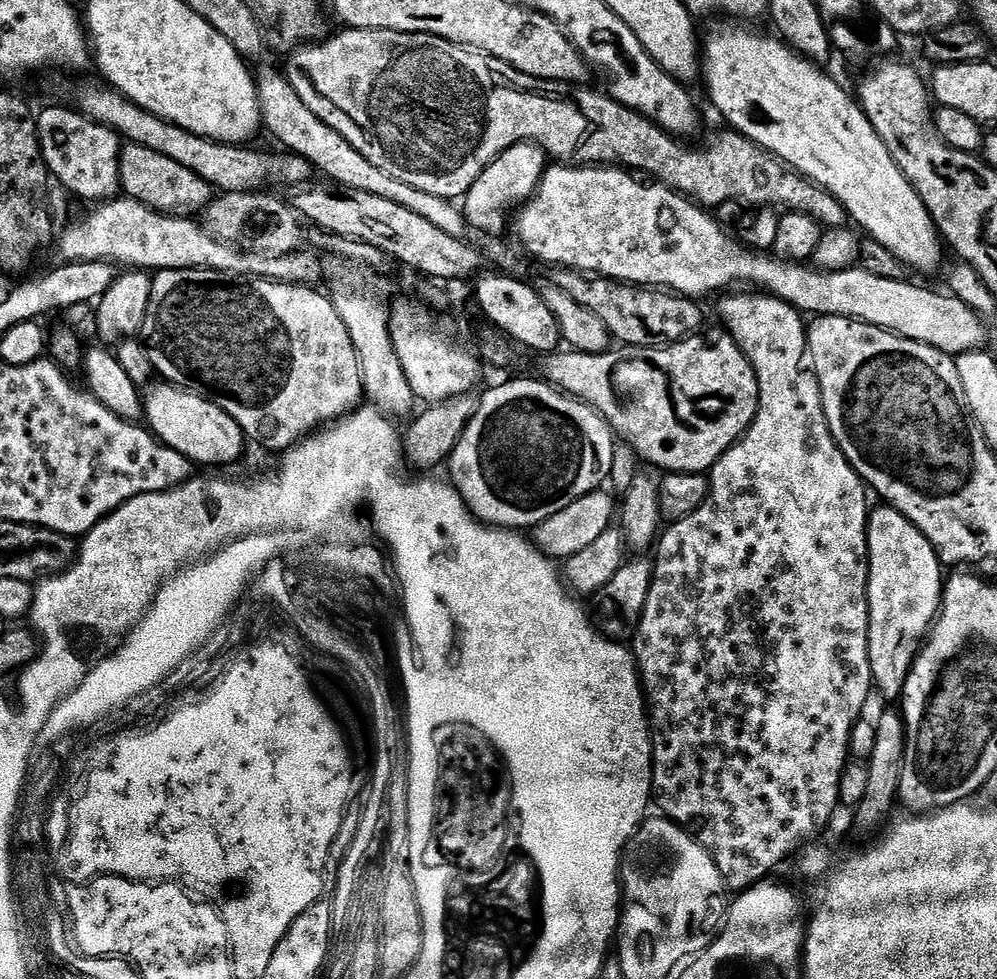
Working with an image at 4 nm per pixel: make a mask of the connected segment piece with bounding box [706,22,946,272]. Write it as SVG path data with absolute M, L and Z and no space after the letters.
M740 22L724 23L728 24L722 25L709 38L708 44L706 40L706 80L708 76L708 92L712 95L712 104L728 119L727 127L739 132L747 140L752 140L756 143L757 148L764 149L765 152L775 156L781 164L787 166L791 171L799 172L805 180L811 180L813 184L823 188L828 195L833 196L838 202L842 202L844 209L848 211L849 217L853 221L857 220L872 235L871 239L895 256L901 265L910 264L920 272L934 271L943 262L944 252L946 253L945 245L942 243L940 229L932 221L932 215L926 210L926 206L922 202L920 195L913 190L911 182L904 177L902 170L894 162L890 150L886 150L882 138L878 138L874 126L868 121L868 116L854 99L853 93L851 96L834 77L827 76L823 72L825 69L819 63L813 63L807 56L799 54L795 48L781 39L779 35L772 34L772 36L767 36L764 32L755 32L752 29L755 27L745 26Z

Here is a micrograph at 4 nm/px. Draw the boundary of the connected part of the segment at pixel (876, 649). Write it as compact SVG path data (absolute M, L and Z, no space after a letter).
M880 507L868 517L868 653L875 691L899 701L912 663L940 614L946 576L932 543L897 508Z

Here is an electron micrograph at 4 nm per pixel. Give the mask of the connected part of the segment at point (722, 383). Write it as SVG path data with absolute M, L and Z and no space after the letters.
M708 332L689 335L679 344L662 348L635 349L616 368L611 354L592 355L577 350L557 350L545 355L543 379L577 399L597 408L621 441L629 440L644 460L668 474L682 472L707 473L733 448L756 419L756 407L760 405L760 391L756 372L748 361L748 355L731 332Z

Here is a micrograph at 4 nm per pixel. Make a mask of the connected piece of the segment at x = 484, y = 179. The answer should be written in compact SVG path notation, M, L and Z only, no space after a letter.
M525 142L508 148L475 180L474 186L464 197L462 211L467 223L489 234L501 235L506 224L503 212L512 206L518 208L526 204L535 195L547 168L548 155L539 144Z

